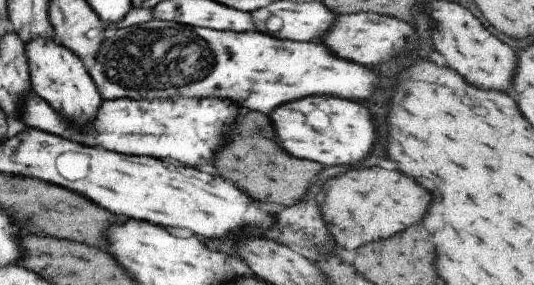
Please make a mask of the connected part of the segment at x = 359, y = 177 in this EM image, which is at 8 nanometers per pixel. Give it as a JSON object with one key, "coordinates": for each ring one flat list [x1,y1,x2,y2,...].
{"coordinates":[[381,167,347,171,331,179,323,192,325,199,321,203,321,215,333,241,341,249,355,250,359,245,387,239,401,233,415,221,421,221,433,199,427,189,415,183,415,179]]}

